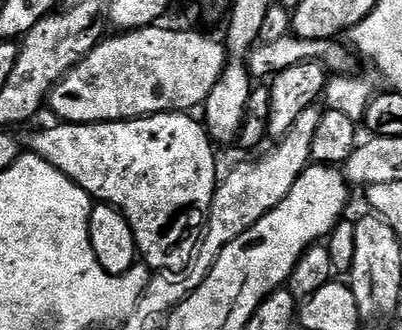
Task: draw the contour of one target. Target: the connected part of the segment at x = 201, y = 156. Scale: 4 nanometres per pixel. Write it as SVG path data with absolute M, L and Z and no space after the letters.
M159 112L153 116L142 116L138 120L111 120L108 124L65 124L63 122L53 123L53 128L44 128L32 136L31 151L41 156L46 162L50 162L66 178L70 178L86 194L92 197L93 201L110 204L118 208L121 214L130 222L130 230L134 230L136 239L136 251L139 259L147 264L149 269L158 272L179 272L192 260L196 247L200 245L200 238L204 235L204 225L208 222L208 211L212 205L212 199L216 193L218 175L216 176L216 152L214 141L208 134L208 129L195 115L188 112Z

